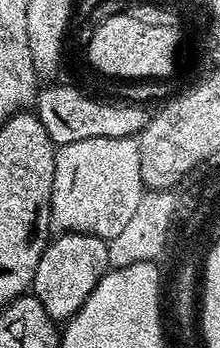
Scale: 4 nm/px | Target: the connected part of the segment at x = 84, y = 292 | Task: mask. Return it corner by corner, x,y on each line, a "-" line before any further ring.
60,232
54,239
48,240
45,251
37,263
37,271
33,275
30,292
41,303
41,307
45,307
45,311
49,311
52,321
66,323
83,306
85,299
89,299
93,287
97,287
99,280
109,271
110,263
107,242
101,240
100,237
94,237
92,233

